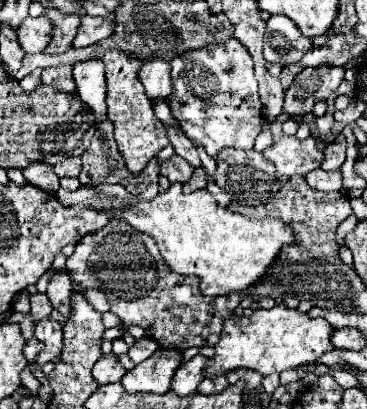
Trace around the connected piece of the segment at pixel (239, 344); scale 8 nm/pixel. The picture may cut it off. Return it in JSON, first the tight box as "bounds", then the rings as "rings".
{"bounds":[205,303,333,377],"rings":[[[285,303],[273,309],[255,309],[249,317],[231,317],[225,321],[221,341],[215,345],[215,357],[205,367],[205,377],[227,375],[233,369],[253,369],[257,373],[271,375],[285,369],[295,369],[303,363],[317,361],[321,353],[333,349],[333,327],[325,319],[309,319],[307,313],[289,309]]]}

